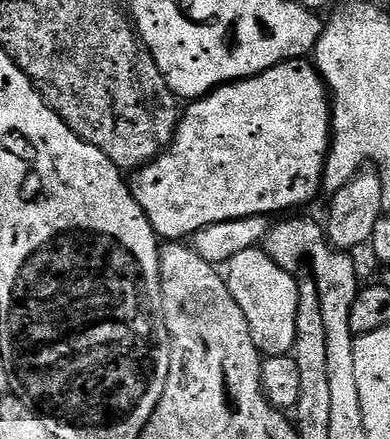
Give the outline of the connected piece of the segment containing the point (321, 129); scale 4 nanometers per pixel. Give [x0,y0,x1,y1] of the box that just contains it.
[127,60,333,243]

